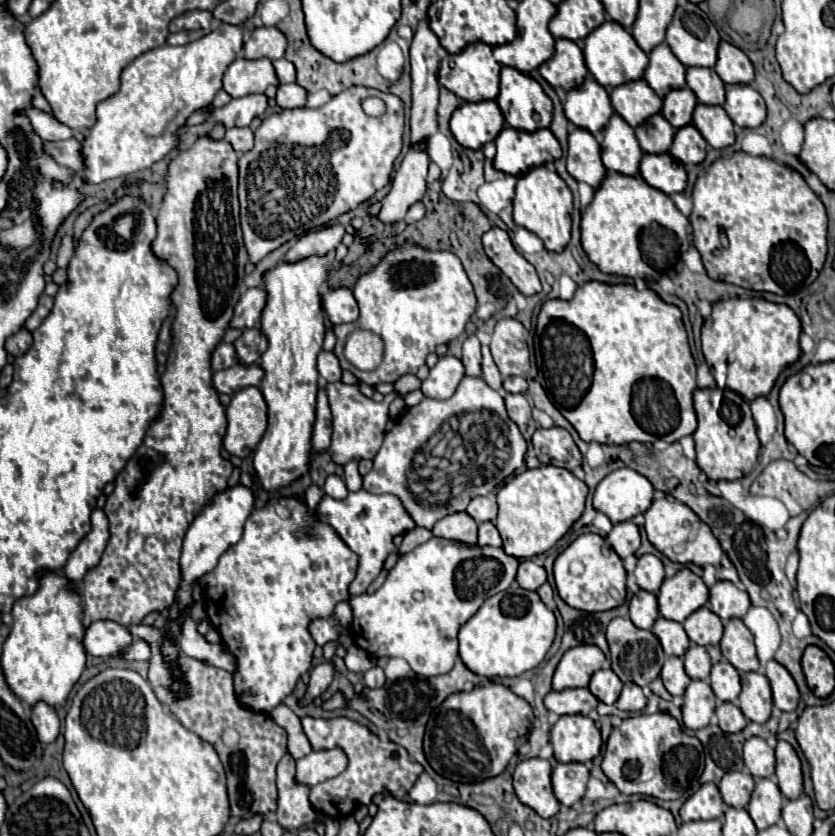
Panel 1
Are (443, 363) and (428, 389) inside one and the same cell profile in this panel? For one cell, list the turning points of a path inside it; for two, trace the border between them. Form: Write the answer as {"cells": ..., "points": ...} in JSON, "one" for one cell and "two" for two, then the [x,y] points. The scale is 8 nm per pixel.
{"cells":"one","points":[[436,387]]}

